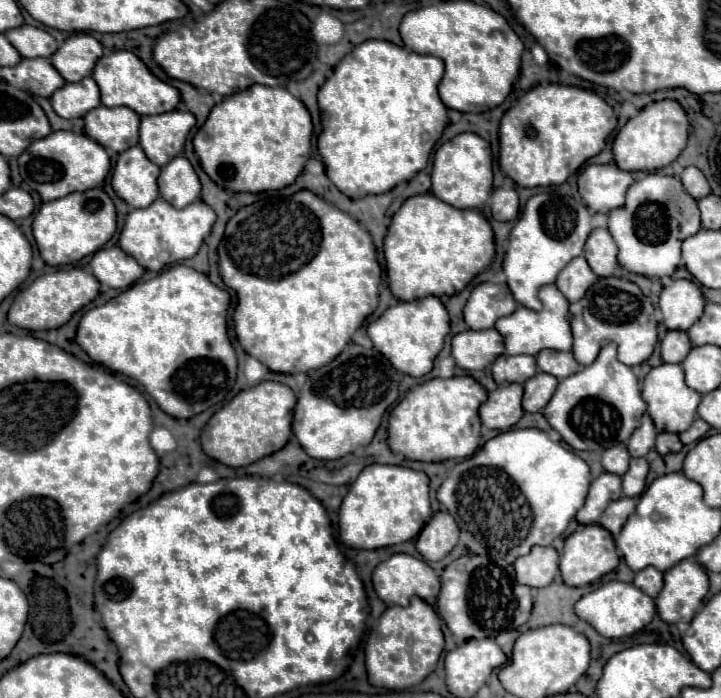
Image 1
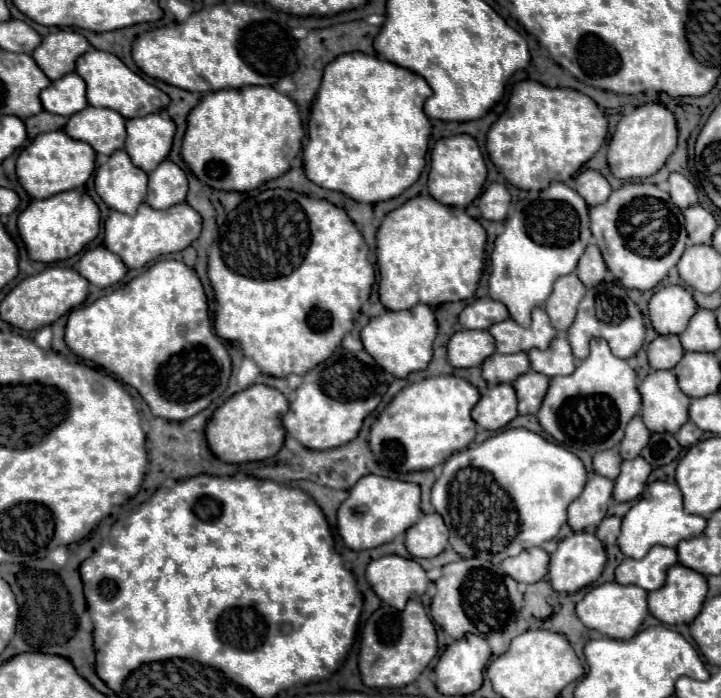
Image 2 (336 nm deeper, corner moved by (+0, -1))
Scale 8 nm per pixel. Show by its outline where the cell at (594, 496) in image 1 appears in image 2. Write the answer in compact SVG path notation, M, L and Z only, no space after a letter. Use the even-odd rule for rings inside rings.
M592 475L578 499L568 505L568 525L572 531L584 531L586 527L598 525L610 507L614 481Z

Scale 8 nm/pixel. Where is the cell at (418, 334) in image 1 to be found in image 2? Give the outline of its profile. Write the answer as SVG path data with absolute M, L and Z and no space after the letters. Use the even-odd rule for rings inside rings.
M416 305L406 311L386 311L384 315L372 317L370 323L362 329L360 337L364 349L384 371L392 373L394 377L408 377L414 371L424 371L432 359L432 345L436 339L436 317L432 307Z

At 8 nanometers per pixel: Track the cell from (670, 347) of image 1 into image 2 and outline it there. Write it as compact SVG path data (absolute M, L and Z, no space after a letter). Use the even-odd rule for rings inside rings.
M660 335L648 345L648 361L652 369L672 369L682 359L684 347L676 335Z

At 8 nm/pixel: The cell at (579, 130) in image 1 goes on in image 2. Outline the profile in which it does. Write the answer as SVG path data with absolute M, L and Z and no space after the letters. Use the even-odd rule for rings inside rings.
M520 81L512 89L506 111L490 127L486 149L490 161L518 189L542 191L552 181L568 181L604 143L606 115L584 93Z

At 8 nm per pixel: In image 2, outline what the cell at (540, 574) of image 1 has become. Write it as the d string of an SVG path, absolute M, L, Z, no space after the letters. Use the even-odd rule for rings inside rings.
M532 547L516 557L504 559L502 569L506 575L520 583L536 583L548 573L548 561L550 557L542 547Z

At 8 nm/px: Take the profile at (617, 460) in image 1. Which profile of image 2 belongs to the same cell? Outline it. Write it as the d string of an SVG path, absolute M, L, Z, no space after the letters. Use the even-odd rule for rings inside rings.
M608 449L608 451L600 451L594 455L594 471L598 475L604 475L608 479L616 479L620 473L620 453L618 449Z

